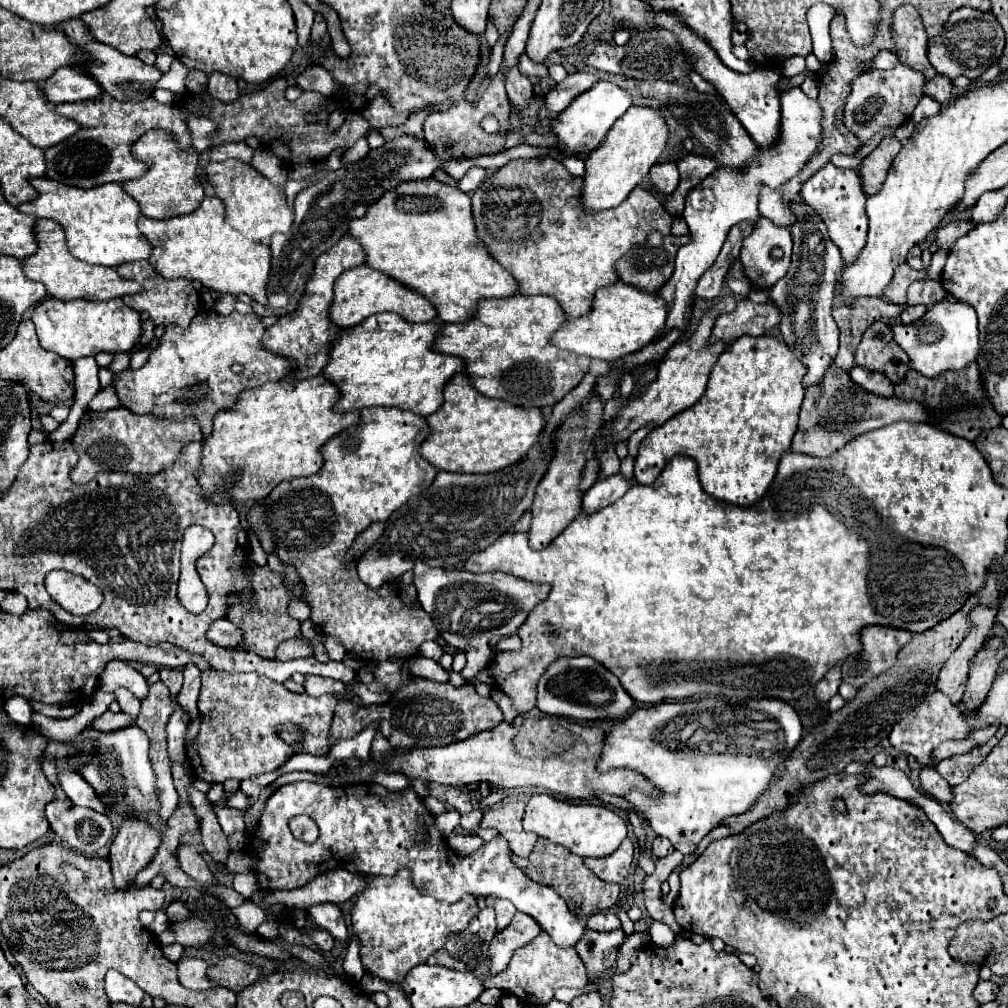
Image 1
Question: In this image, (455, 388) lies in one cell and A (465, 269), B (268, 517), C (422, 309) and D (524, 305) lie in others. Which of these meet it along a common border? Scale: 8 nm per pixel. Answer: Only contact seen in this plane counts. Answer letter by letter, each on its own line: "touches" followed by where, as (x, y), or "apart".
A: apart
B: touches (421, 446)
C: apart
D: touches (496, 397)

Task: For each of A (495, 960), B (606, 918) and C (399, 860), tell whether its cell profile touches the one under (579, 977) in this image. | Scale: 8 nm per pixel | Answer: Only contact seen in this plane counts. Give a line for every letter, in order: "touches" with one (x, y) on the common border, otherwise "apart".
A: touches (513, 954)
B: apart
C: touches (553, 941)

